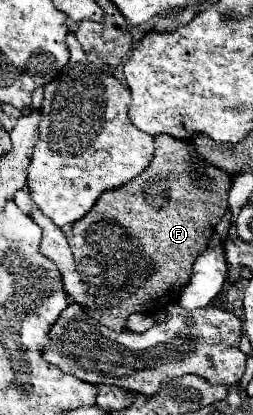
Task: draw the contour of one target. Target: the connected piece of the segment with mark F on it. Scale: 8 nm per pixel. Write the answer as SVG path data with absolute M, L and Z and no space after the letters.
M168 134L154 136L154 158L148 168L126 186L108 190L100 194L96 206L74 222L68 234L68 244L72 248L76 268L88 286L88 302L84 308L86 316L108 326L110 330L124 330L126 320L134 312L154 316L168 304L176 304L180 290L190 282L192 266L196 258L204 252L210 238L216 232L218 222L228 210L228 190L230 176L204 162L204 170L212 178L212 190L200 190L192 178L188 178L188 146Z

